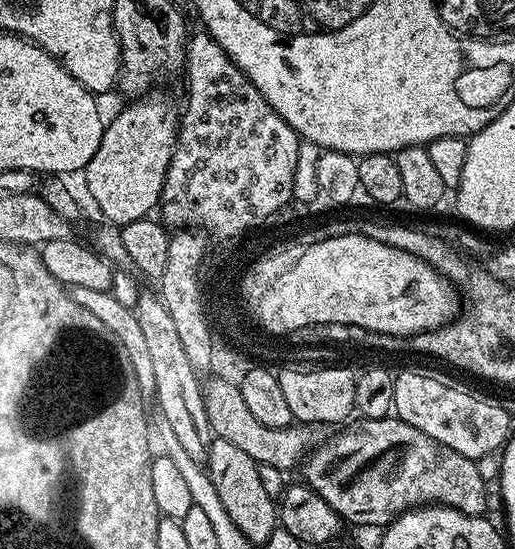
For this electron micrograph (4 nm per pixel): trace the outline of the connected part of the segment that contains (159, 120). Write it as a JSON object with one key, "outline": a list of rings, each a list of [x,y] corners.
{"outline":[[[139,99],[134,103],[128,104],[131,105],[128,109],[123,109],[119,114],[116,115],[115,118],[108,120],[106,122],[105,128],[103,130],[103,134],[101,135],[101,143],[97,147],[97,151],[93,155],[93,159],[89,159],[89,163],[87,164],[85,170],[85,176],[87,176],[87,193],[89,196],[95,200],[95,205],[97,208],[103,212],[102,220],[104,222],[118,225],[120,227],[124,225],[128,225],[129,223],[133,223],[137,219],[141,219],[142,217],[148,216],[152,210],[158,206],[159,196],[163,194],[163,184],[165,183],[165,175],[169,171],[169,163],[171,162],[171,156],[173,155],[173,151],[175,150],[175,142],[177,140],[177,117],[171,114],[171,109],[166,105],[163,101],[147,101],[151,99]]]}

